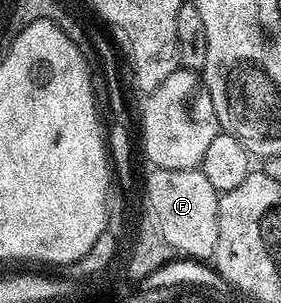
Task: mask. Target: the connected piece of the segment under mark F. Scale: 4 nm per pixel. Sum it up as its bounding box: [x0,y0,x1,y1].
[146,167,220,261]

